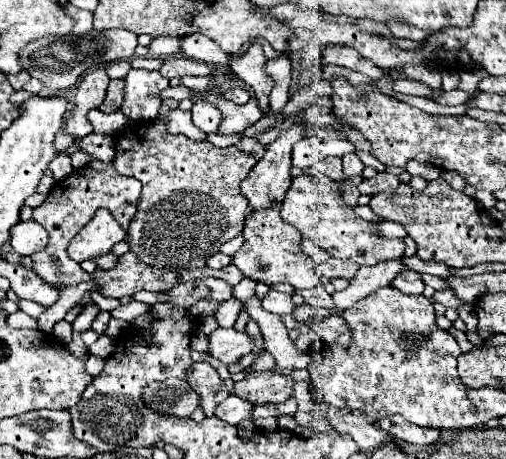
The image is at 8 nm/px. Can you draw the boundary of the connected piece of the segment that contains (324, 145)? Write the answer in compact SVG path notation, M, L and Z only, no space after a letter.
M317 127L315 133L305 135L293 145L293 165L307 169L311 163L323 157L343 157L355 153L355 145L345 137L345 133L331 127Z

